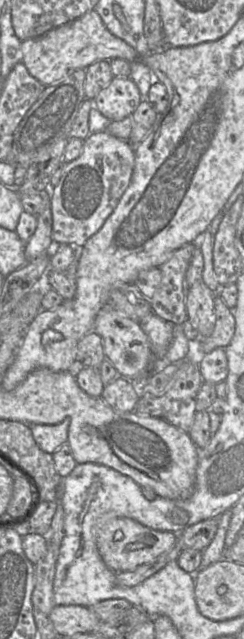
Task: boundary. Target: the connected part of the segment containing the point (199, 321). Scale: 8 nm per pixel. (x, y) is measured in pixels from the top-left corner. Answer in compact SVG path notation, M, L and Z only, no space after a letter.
M203 281L186 290L187 320L198 331L199 338L207 338L214 331L216 323L214 297L217 293L211 291Z

